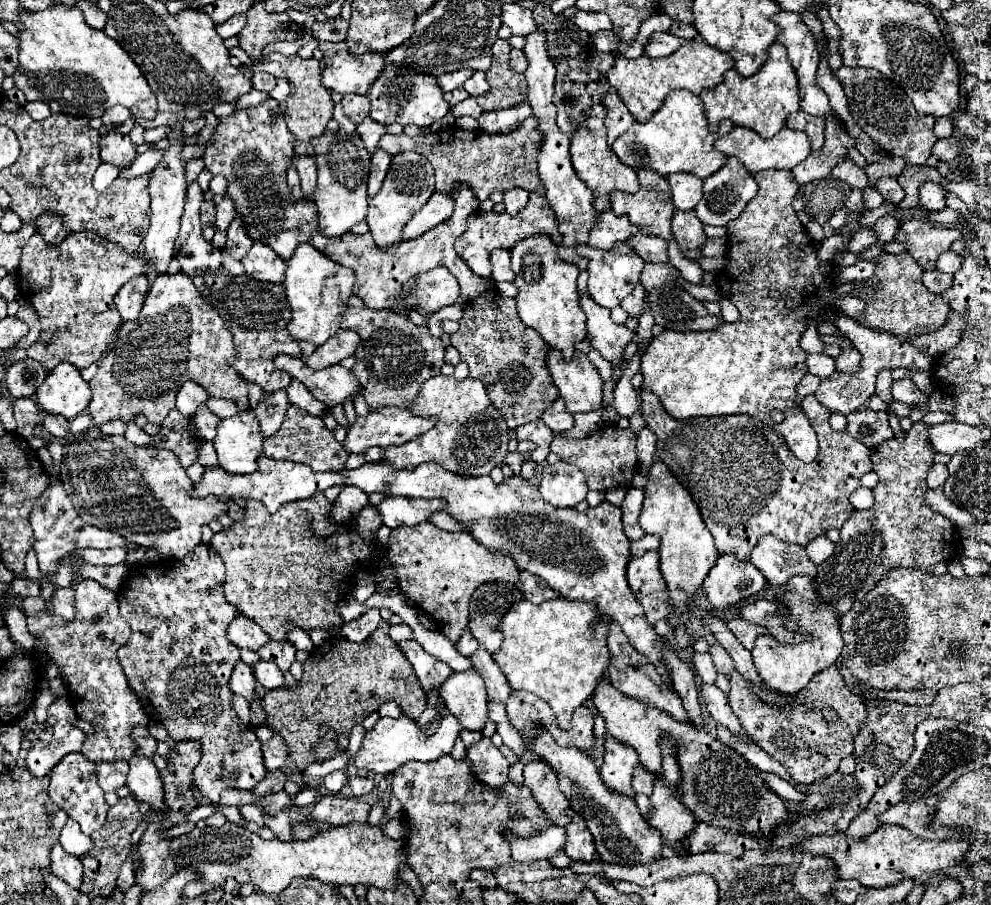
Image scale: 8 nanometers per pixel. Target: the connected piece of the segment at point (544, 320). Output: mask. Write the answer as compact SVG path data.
M529 236L515 244L511 248L511 266L515 270L515 286L519 288L517 294L517 312L521 316L521 322L541 334L541 338L551 346L561 350L563 358L571 362L575 354L575 344L583 342L587 338L587 328L585 328L585 314L579 306L579 292L577 292L577 274L579 268L575 264L569 264L557 256L557 246L551 244L549 236Z

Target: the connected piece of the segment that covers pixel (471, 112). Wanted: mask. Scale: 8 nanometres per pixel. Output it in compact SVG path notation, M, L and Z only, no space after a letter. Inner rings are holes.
M469 96L467 100L463 100L463 102L459 102L455 108L451 108L451 112L453 112L453 116L473 116L473 118L479 118L481 114L483 114L483 110L479 108L479 104L475 102L475 98L473 96Z

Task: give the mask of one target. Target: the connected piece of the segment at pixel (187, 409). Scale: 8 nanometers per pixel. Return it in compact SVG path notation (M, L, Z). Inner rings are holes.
M185 382L177 394L177 410L185 416L193 416L197 406L201 406L207 398L209 394L203 388L199 388L199 384Z

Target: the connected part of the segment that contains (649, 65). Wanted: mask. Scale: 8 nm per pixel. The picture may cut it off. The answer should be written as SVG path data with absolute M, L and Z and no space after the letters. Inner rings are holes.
M691 40L683 44L675 54L659 60L651 60L647 56L641 56L637 60L629 60L623 56L615 58L615 64L611 72L607 72L607 82L613 86L627 106L627 110L633 114L637 122L649 120L655 110L663 104L665 96L675 88L685 88L689 92L701 92L705 88L713 88L719 82L723 82L725 70L733 68L733 58L729 54L723 54L717 48L711 48L703 40Z

